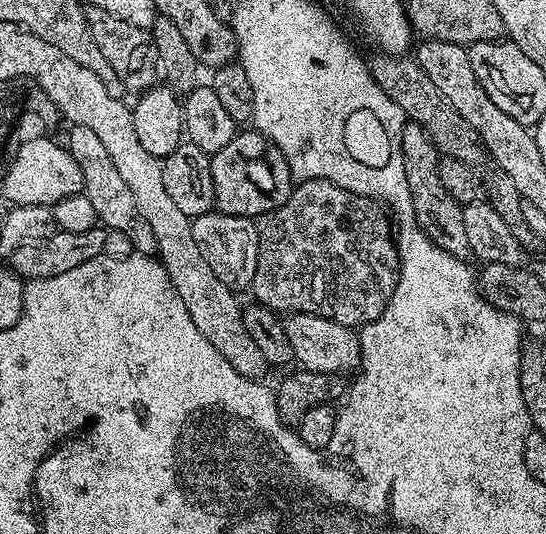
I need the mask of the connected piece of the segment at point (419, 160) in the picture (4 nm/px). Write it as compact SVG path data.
M406 122L402 134L405 136L405 167L408 168L409 183L412 183L416 200L414 221L431 241L435 241L435 245L439 245L439 249L451 253L457 259L468 260L473 250L467 241L467 228L463 226L462 204L457 203L451 193L447 193L447 188L439 178L442 156L437 150L437 144L431 141L424 129L411 122Z

